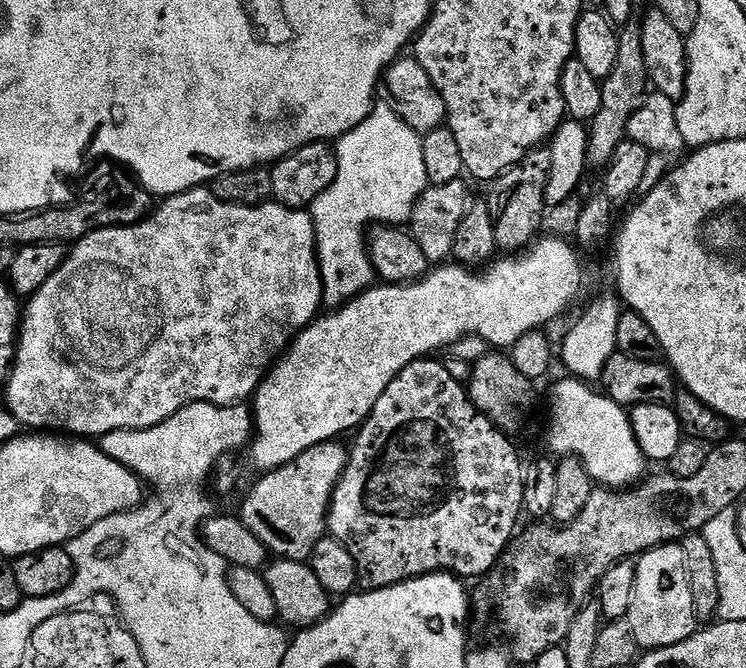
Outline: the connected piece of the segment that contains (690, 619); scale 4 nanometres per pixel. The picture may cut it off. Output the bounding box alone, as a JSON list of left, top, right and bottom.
[626,543,698,650]

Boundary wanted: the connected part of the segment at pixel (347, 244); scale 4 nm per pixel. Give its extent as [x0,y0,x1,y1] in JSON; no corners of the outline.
[310,102,430,310]

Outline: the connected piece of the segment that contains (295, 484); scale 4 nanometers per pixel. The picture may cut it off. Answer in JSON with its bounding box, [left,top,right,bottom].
[238,439,349,561]

